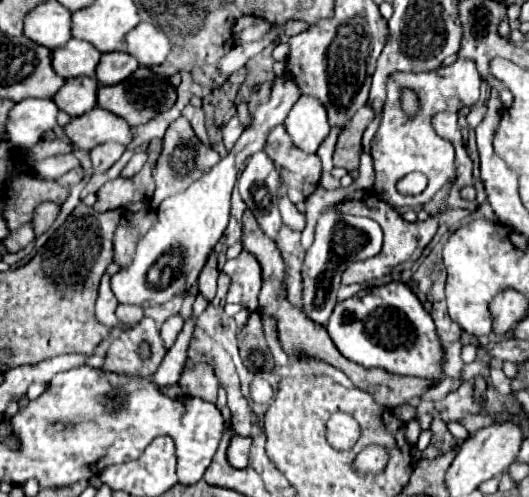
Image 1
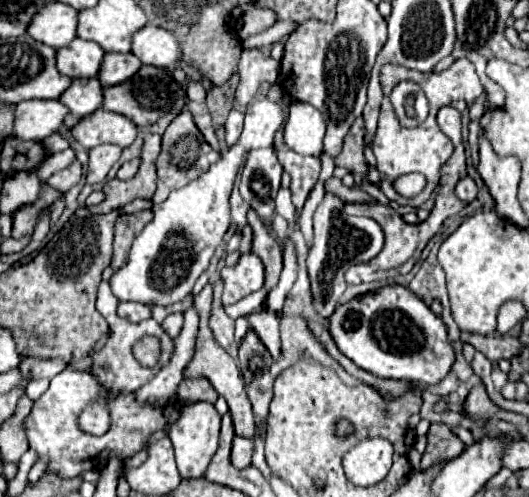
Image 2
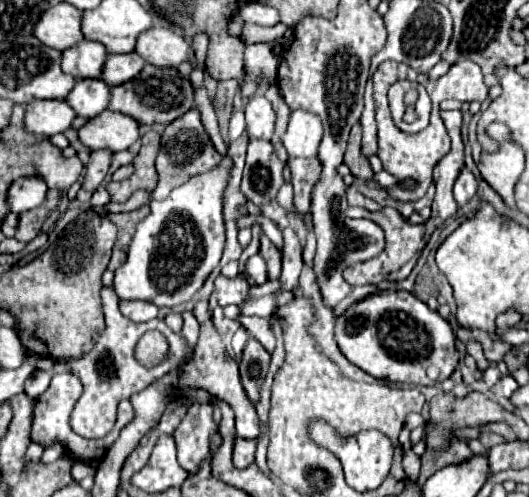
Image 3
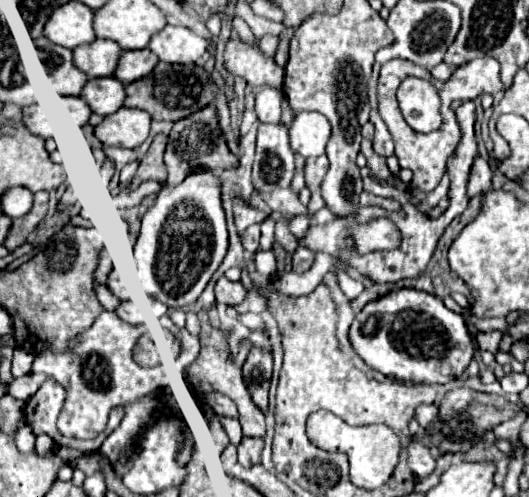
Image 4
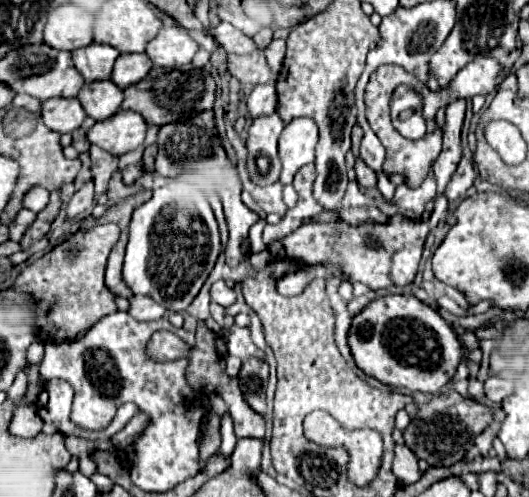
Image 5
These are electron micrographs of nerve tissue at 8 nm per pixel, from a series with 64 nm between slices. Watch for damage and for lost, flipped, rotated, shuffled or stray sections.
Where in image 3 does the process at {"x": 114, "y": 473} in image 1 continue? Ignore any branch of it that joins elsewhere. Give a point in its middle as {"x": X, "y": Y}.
{"x": 162, "y": 472}

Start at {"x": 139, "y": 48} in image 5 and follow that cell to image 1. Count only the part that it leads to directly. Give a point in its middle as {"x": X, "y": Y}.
{"x": 106, "y": 24}

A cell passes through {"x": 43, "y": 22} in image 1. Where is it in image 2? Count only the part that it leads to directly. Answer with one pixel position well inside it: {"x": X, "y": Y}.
{"x": 57, "y": 26}

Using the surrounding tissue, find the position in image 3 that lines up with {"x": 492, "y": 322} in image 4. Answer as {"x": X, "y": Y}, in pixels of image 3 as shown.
{"x": 479, "y": 327}

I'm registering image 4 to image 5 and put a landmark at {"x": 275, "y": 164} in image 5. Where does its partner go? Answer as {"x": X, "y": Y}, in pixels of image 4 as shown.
{"x": 286, "y": 160}

